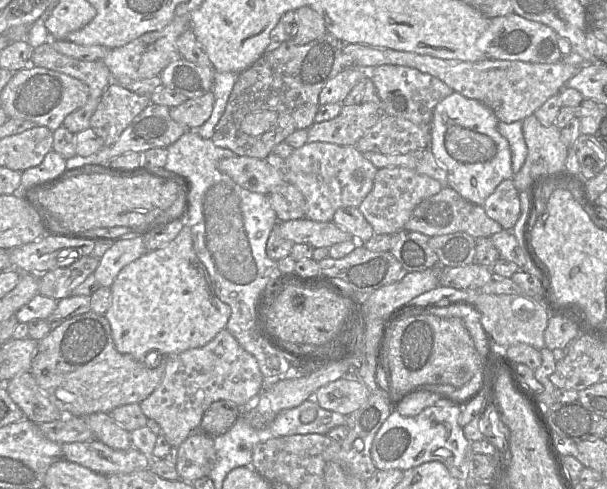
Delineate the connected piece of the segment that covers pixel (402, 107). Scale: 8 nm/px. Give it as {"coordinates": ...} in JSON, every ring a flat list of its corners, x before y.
{"coordinates":[[380,65,369,70,369,74,377,87,385,115,407,119,430,134,436,105,454,92,437,77,407,66]]}

